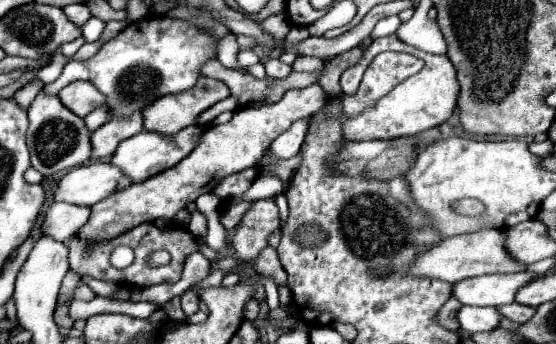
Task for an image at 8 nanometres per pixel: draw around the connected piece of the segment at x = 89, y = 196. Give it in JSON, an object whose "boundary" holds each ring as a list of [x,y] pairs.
{"boundary":[[[108,162],[86,164],[60,178],[54,190],[54,202],[92,206],[124,186],[130,186],[128,180],[124,180],[124,176],[120,176],[120,172],[116,172]]]}

